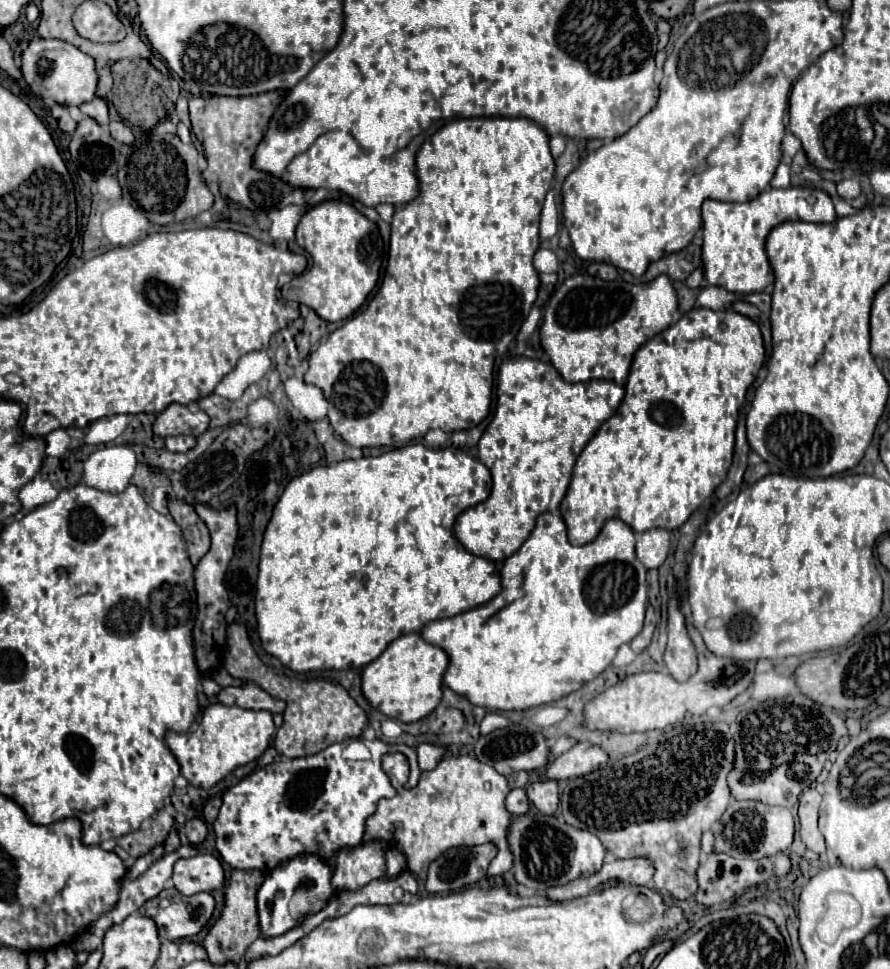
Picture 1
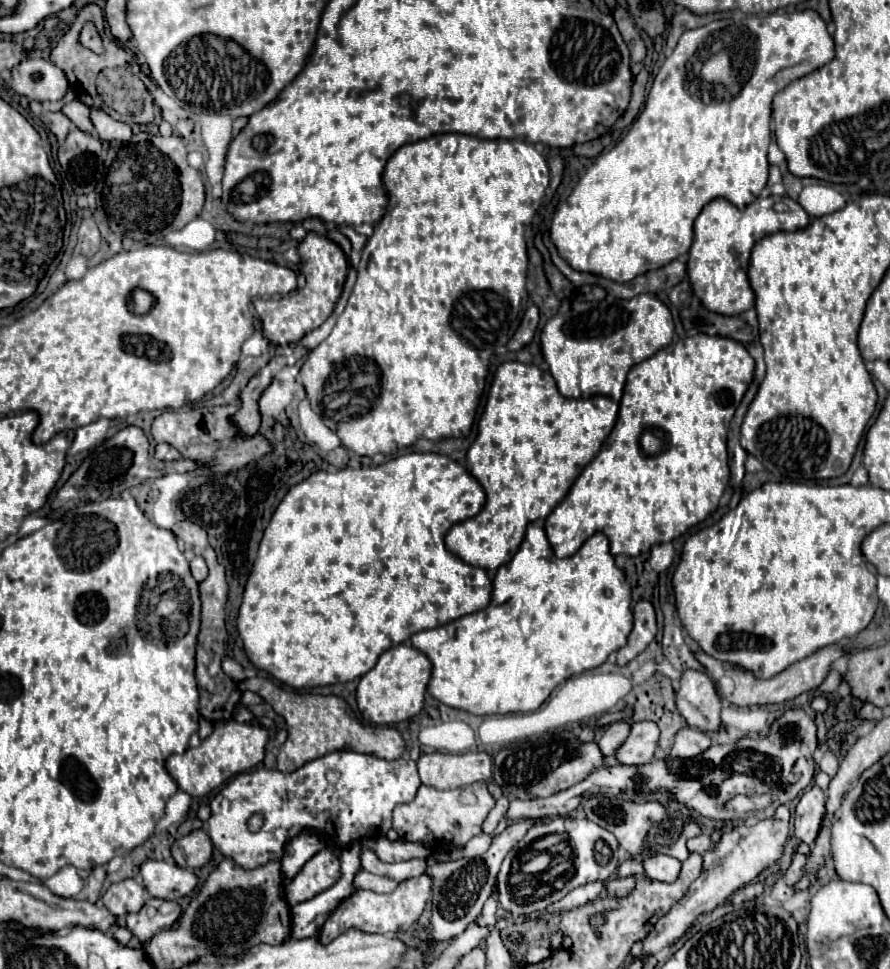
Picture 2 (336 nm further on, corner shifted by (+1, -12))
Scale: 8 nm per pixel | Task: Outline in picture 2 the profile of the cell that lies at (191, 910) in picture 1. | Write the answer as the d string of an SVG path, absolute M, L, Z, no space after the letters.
M152 898L145 903L140 913L126 915L126 927L134 935L138 935L140 941L148 941L164 927L172 927L181 914L182 909L179 904L160 898Z

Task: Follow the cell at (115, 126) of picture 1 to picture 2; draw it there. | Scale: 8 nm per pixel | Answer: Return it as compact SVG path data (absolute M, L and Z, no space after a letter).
M92 109L92 123L102 141L130 141L132 137L132 127L122 121L114 121L108 113L100 109Z

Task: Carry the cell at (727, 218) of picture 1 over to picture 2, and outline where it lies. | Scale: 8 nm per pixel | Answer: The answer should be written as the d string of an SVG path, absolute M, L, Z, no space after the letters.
M774 195L758 197L740 211L726 199L714 199L702 209L698 219L694 221L694 243L690 247L690 257L686 265L694 295L704 303L708 311L720 315L738 315L752 309L754 291L748 279L748 259L754 243L768 233L776 233L778 229L794 231L810 225L808 213L800 205L796 205L796 201L788 199L790 211L776 211L776 201L778 199Z

